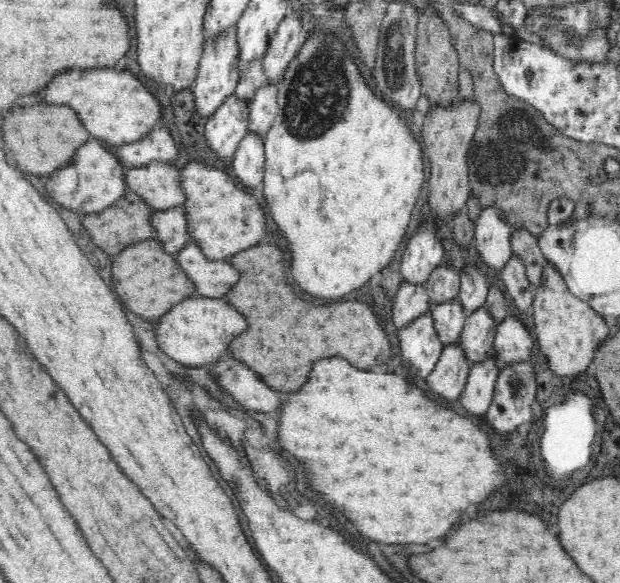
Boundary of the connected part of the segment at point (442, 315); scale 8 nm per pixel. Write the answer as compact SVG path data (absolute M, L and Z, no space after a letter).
M455 298L438 306L431 305L429 309L431 325L434 326L434 333L438 336L438 341L442 342L444 349L459 341L463 325L467 319L462 306L458 304L458 299Z

